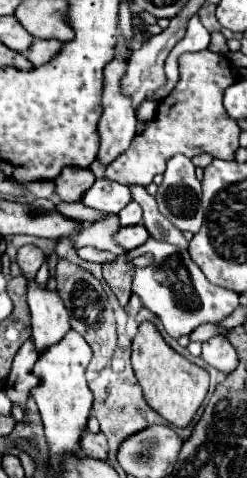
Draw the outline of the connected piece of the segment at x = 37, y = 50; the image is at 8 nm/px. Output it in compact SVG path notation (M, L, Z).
M35 39L31 43L31 47L27 49L27 53L23 53L35 67L43 65L45 61L49 61L57 51L61 49L61 41L55 41L55 39Z

